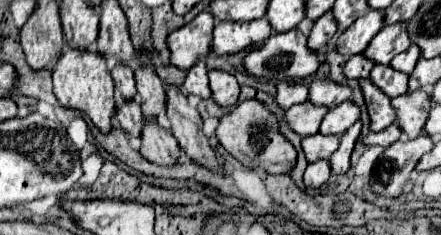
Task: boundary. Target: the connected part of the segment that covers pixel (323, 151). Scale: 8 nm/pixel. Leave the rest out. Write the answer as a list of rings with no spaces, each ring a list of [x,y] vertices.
[[[310,135],[306,139],[302,139],[302,149],[304,149],[304,155],[308,159],[308,163],[314,163],[314,161],[320,161],[320,159],[330,159],[332,151],[336,151],[340,145],[340,139],[336,135]]]

